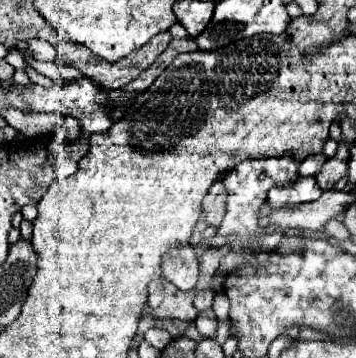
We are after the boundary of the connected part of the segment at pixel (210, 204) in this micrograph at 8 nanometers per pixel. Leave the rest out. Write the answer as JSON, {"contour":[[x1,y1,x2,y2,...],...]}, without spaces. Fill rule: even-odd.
{"contour":[[220,185,218,191,208,191,208,195,204,197,202,209,206,211,206,221,208,225,220,225,222,217,226,215,226,189]]}

